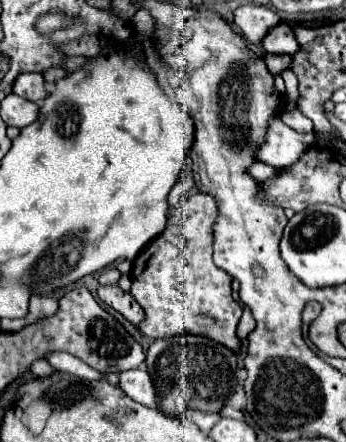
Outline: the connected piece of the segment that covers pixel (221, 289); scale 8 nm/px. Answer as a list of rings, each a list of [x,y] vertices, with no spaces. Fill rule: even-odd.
[[[198,192],[190,196],[168,220],[166,230],[154,238],[134,260],[134,272],[130,272],[130,294],[146,312],[146,320],[138,328],[148,338],[192,332],[220,342],[232,350],[240,348],[236,326],[240,322],[242,308],[232,298],[232,278],[212,262],[212,228],[216,218],[218,206],[210,194]],[[168,312],[176,316],[176,324],[172,324],[172,316]]]

